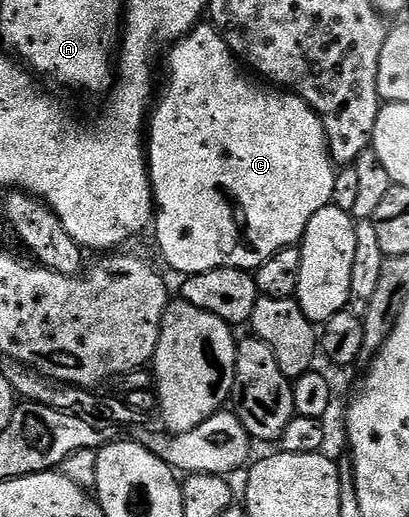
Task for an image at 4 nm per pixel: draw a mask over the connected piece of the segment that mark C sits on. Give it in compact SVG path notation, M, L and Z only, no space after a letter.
M199 24L198 28L193 29L187 37L183 37L171 49L174 50L166 61L166 69L170 74L166 77L166 86L163 89L161 86L160 96L149 114L148 136L145 138L146 160L150 169L150 188L154 190L156 210L152 222L152 233L158 236L158 249L162 252L163 259L176 272L182 273L181 275L207 273L213 269L245 269L247 271L259 269L265 261L272 259L272 255L276 255L276 251L297 246L302 240L312 215L316 215L316 211L320 211L332 202L336 166L330 159L330 145L326 141L322 119L308 103L304 103L304 99L300 99L296 94L267 87L255 80L253 76L247 75L238 58L234 56L228 43L224 43L224 39L213 24Z

